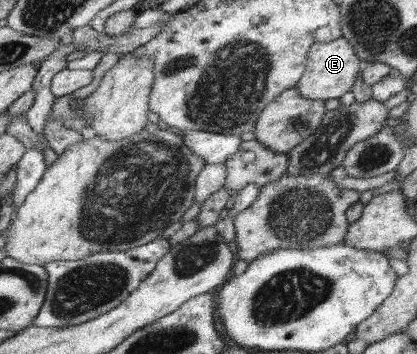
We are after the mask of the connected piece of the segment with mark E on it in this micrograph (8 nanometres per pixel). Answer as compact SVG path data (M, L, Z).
M343 36L329 43L315 43L308 51L307 69L303 77L297 82L297 92L305 99L321 100L325 102L330 99L339 99L347 92L351 92L356 84L357 73L359 73L359 55L355 47Z

